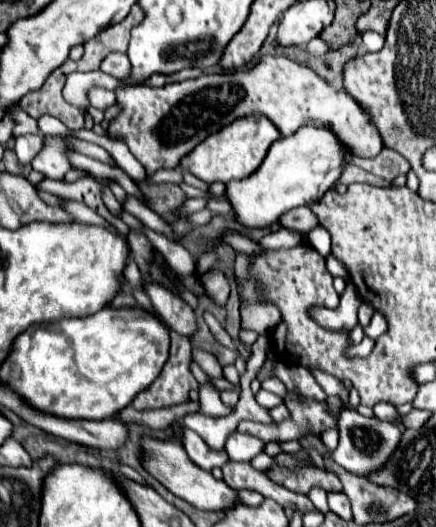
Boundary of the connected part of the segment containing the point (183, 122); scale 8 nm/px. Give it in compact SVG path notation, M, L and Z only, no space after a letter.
M262 55L252 69L202 75L166 87L124 87L116 89L116 97L122 105L122 115L108 127L110 135L118 135L126 145L132 145L132 155L144 165L146 173L174 169L208 135L256 111L266 115L284 137L296 133L302 125L318 125L334 129L340 141L354 149L354 153L360 153L360 157L376 157L384 147L372 117L354 97L332 89L316 71L286 57Z

